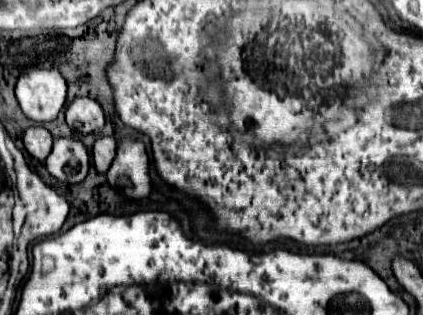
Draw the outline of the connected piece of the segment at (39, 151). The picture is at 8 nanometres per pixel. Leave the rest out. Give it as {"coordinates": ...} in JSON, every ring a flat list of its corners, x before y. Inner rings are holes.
{"coordinates":[[31,126,25,130,23,134,23,144,25,150,37,158,39,162,43,162,47,158,47,154,51,152,51,144,53,144,53,136,49,134,47,128,43,126]]}

